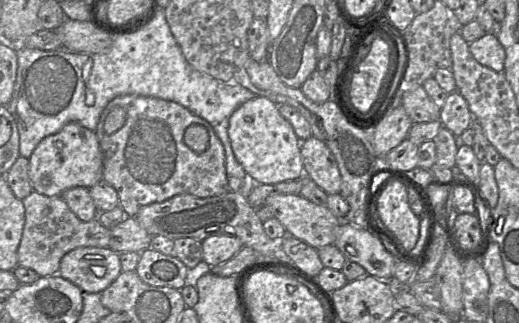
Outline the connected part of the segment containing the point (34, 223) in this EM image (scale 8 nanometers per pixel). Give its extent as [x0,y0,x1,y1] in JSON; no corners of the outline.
[17,191,110,277]

